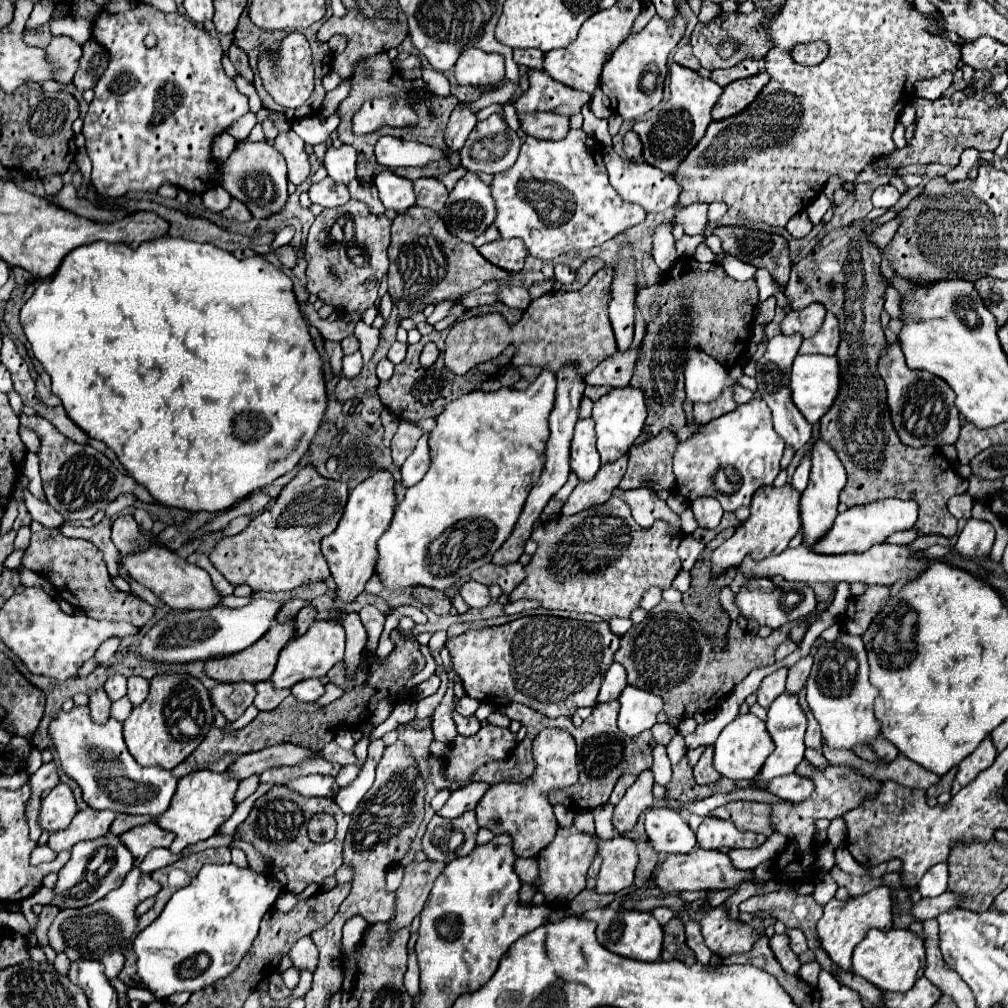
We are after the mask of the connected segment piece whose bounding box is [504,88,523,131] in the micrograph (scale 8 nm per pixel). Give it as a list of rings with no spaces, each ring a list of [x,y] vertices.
[[[517,88],[512,98],[504,104],[506,122],[509,125],[509,127],[514,131],[517,131],[519,129],[520,124],[517,119],[517,115],[513,107],[513,104],[516,101],[516,99],[522,95],[522,93],[523,91],[520,88]]]

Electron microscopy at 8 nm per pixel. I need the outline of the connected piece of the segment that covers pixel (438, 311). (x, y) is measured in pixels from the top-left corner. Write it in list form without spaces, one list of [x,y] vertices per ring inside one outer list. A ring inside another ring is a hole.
[[[444,301],[435,306],[434,312],[426,319],[426,321],[434,325],[435,323],[439,322],[449,314],[451,308],[457,304],[456,302],[452,301]]]

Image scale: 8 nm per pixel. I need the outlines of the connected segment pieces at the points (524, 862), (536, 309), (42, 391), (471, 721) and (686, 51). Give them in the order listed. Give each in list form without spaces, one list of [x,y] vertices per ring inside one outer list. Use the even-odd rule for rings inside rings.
[[[517,858],[515,860],[515,872],[519,874],[519,878],[531,886],[535,886],[535,880],[539,876],[539,868],[535,858]]]
[[[605,266],[581,290],[547,292],[529,304],[523,318],[515,326],[507,324],[507,320],[497,312],[455,324],[445,342],[445,368],[457,376],[463,376],[475,366],[497,358],[507,346],[515,346],[517,366],[531,364],[559,372],[561,366],[573,364],[583,376],[589,374],[599,362],[617,352],[615,336],[607,316],[613,278],[615,270]]]
[[[37,362],[37,372],[39,372],[39,378],[37,378],[37,394],[39,398],[47,404],[47,406],[59,406],[61,400],[51,392],[51,380],[49,380],[49,374],[43,370],[43,366]]]
[[[453,712],[453,718],[455,718],[455,724],[457,724],[457,732],[463,734],[463,736],[473,736],[481,728],[481,722],[475,716],[463,718],[457,712]]]
[[[689,44],[679,46],[679,48],[677,48],[677,52],[675,52],[675,56],[673,56],[673,60],[675,60],[677,64],[681,64],[681,66],[689,68],[689,70],[695,70],[695,72],[701,68],[701,66],[699,66],[699,62],[697,62],[697,58],[693,56],[693,52],[691,52],[691,46],[689,46]]]

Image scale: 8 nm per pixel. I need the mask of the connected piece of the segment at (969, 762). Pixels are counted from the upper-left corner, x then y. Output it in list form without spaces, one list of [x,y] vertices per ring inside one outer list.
[[[985,738],[985,740],[977,746],[977,750],[975,750],[973,754],[969,754],[969,756],[959,764],[959,770],[957,770],[957,776],[955,776],[955,786],[959,786],[959,788],[967,786],[979,772],[987,770],[987,768],[993,764],[995,756],[997,756],[995,746],[991,744],[989,738]]]

